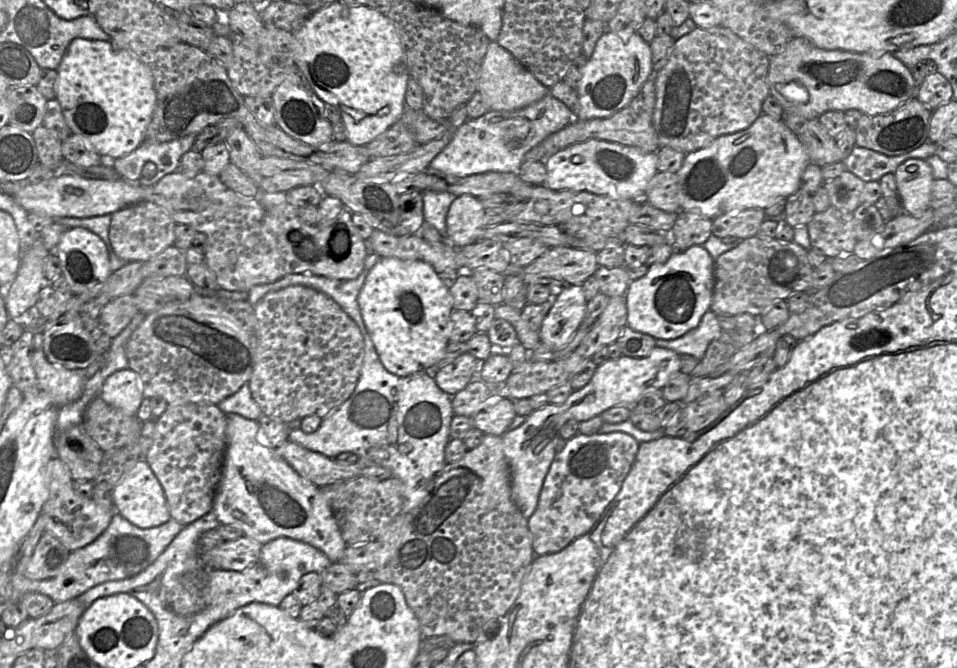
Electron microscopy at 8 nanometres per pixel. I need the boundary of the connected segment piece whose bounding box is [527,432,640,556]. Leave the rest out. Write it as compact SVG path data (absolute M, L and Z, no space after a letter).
M624 432L577 434L553 459L536 510L527 519L535 556L557 553L593 529L617 496L640 443Z

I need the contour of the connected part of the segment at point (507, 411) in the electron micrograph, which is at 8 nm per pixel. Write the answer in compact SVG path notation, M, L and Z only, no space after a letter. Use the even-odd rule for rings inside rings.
M491 397L486 401L486 406L472 416L474 428L486 435L504 435L516 416L514 401L508 398Z

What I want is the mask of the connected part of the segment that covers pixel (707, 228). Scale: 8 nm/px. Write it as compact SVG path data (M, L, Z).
M680 211L670 230L670 242L682 251L703 245L712 235L712 222L696 213Z

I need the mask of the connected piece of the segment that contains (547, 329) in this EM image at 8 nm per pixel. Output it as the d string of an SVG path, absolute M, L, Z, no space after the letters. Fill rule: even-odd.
M570 286L552 302L551 309L539 329L540 341L559 350L566 346L578 328L585 313L587 300L581 286Z

